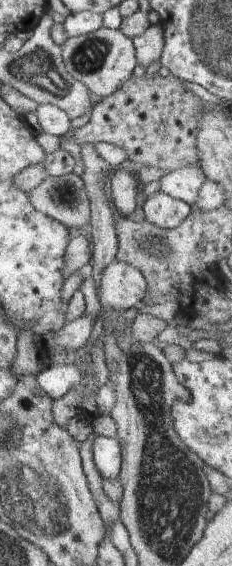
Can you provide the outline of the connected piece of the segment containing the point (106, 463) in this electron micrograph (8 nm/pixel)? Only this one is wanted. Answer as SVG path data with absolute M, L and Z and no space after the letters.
M96 435L92 451L95 466L101 476L107 480L113 480L122 465L122 452L118 439Z

